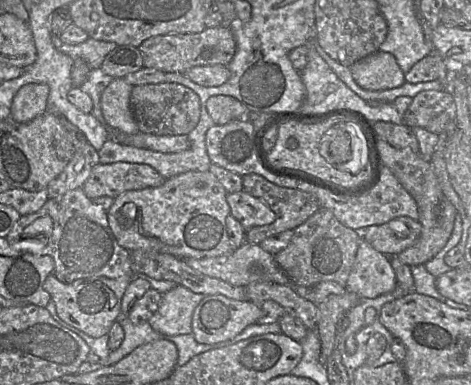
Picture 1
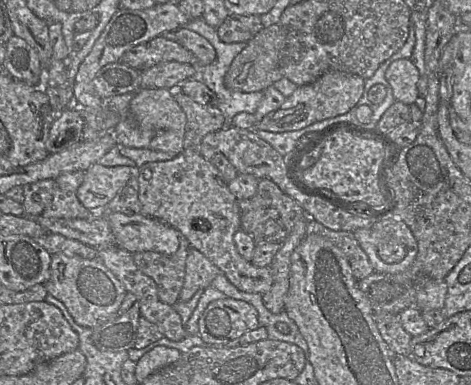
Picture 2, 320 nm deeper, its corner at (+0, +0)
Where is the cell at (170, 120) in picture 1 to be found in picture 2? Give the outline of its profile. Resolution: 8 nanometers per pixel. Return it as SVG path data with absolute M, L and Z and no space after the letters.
M182 92L173 98L186 115L184 150L197 150L208 133L223 129L224 116L218 107L199 104Z

